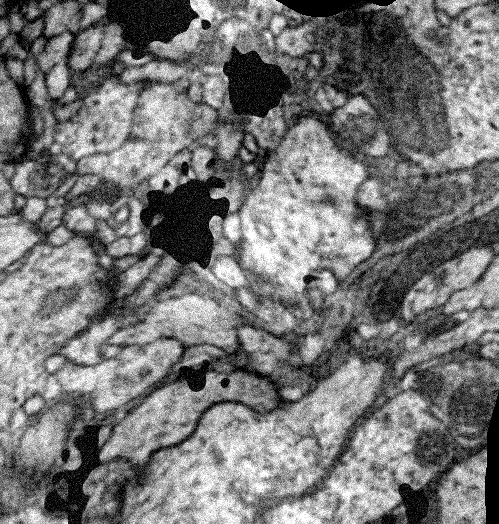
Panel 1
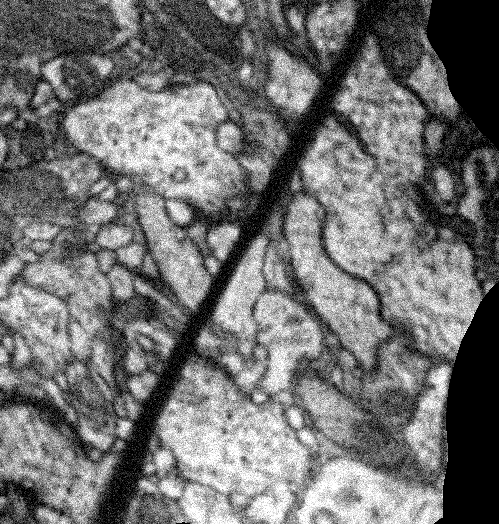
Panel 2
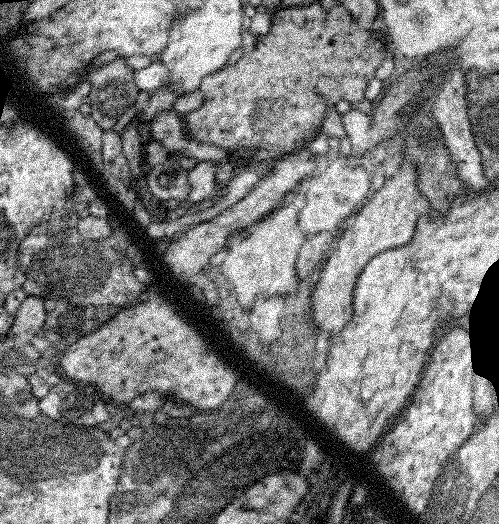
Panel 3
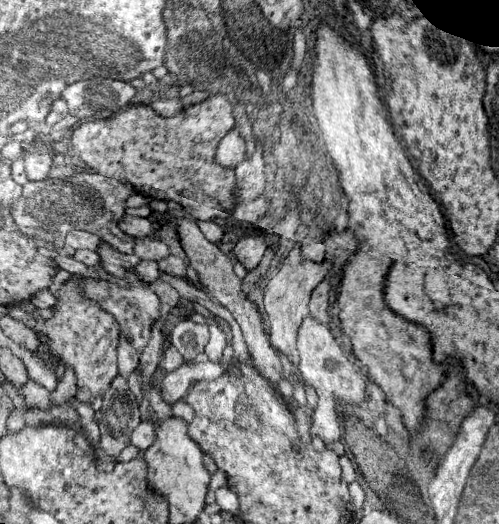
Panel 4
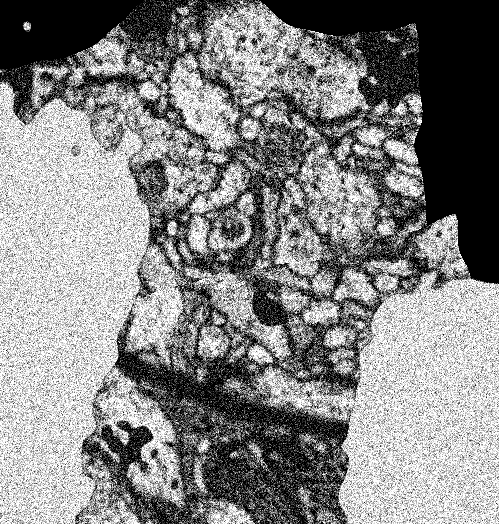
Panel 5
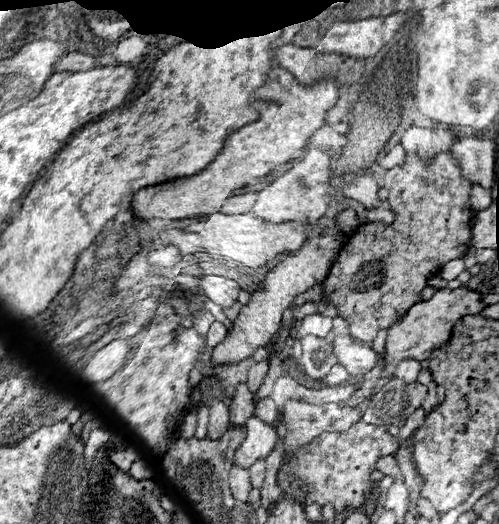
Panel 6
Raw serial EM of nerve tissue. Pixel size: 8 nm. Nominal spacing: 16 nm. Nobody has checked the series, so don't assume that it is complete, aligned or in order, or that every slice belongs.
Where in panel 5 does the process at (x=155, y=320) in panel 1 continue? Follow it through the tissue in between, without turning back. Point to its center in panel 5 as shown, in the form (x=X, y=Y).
(x=156, y=305)

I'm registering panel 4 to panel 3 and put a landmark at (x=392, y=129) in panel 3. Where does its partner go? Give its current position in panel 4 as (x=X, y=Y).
(x=392, y=460)

